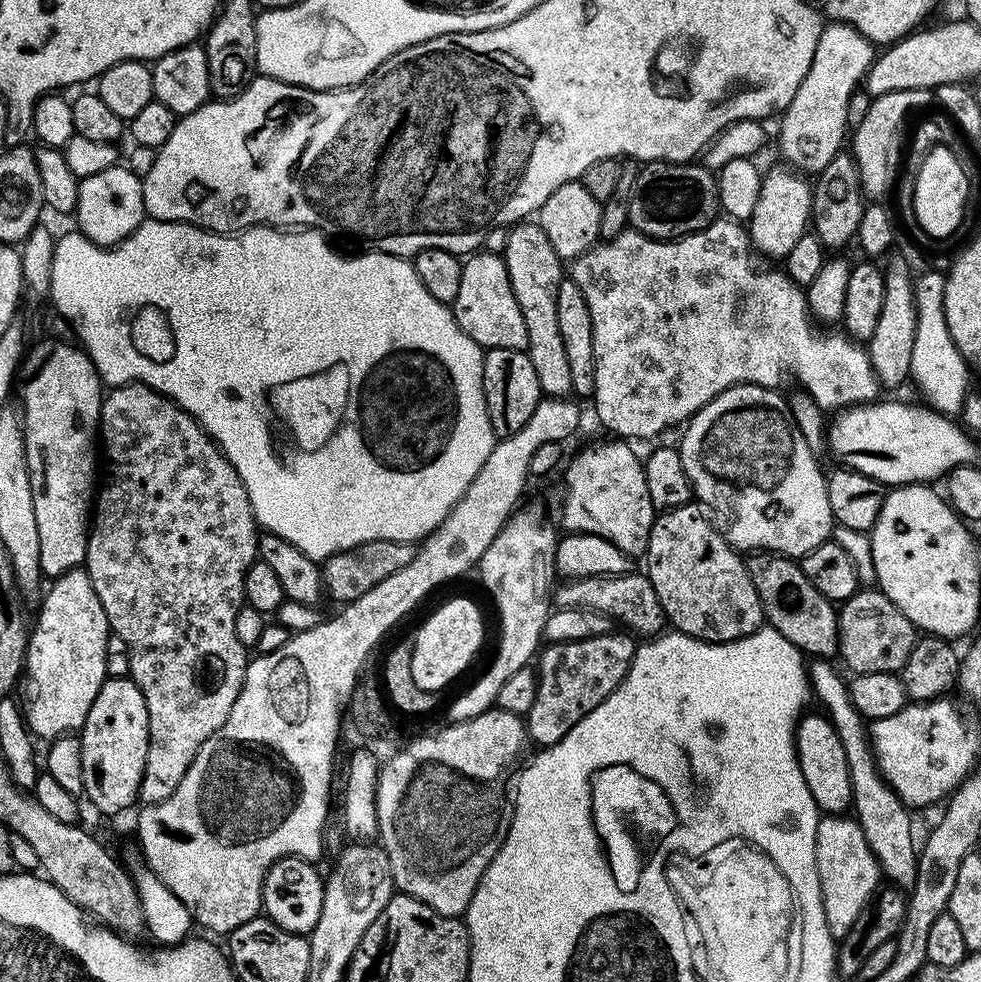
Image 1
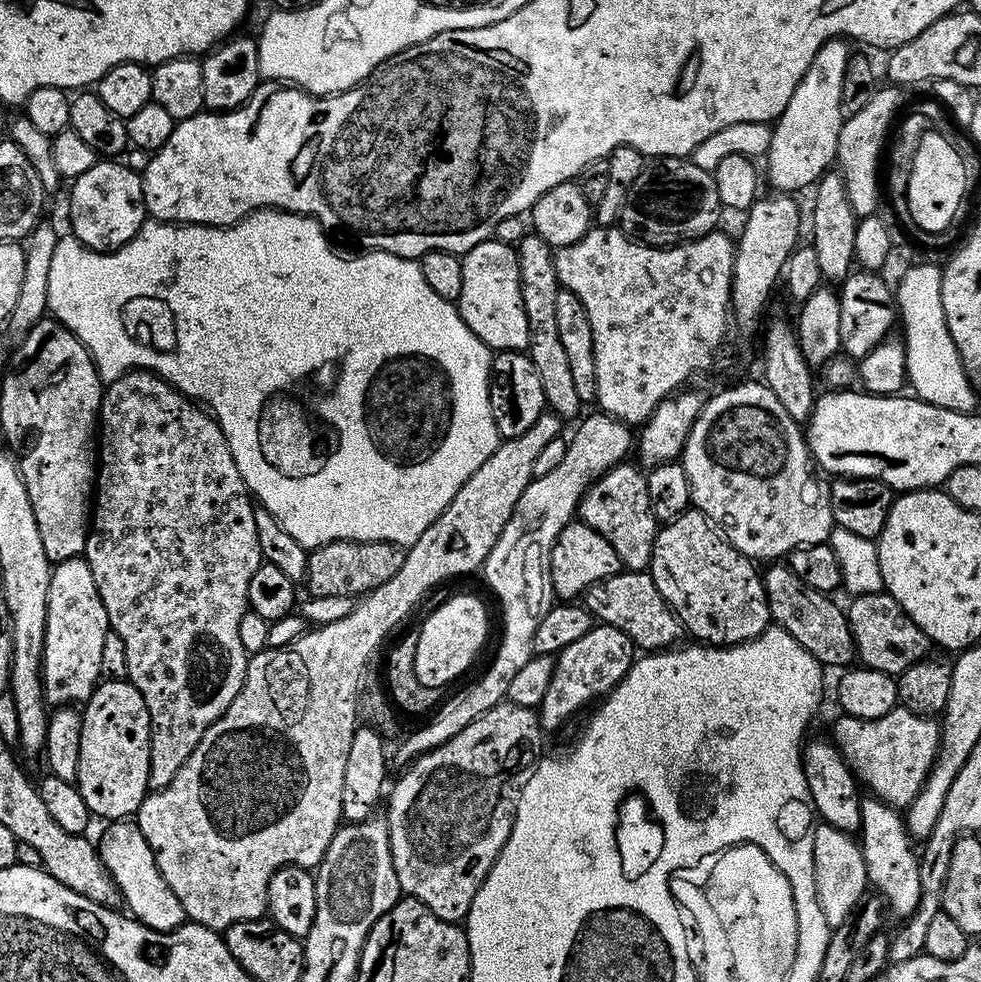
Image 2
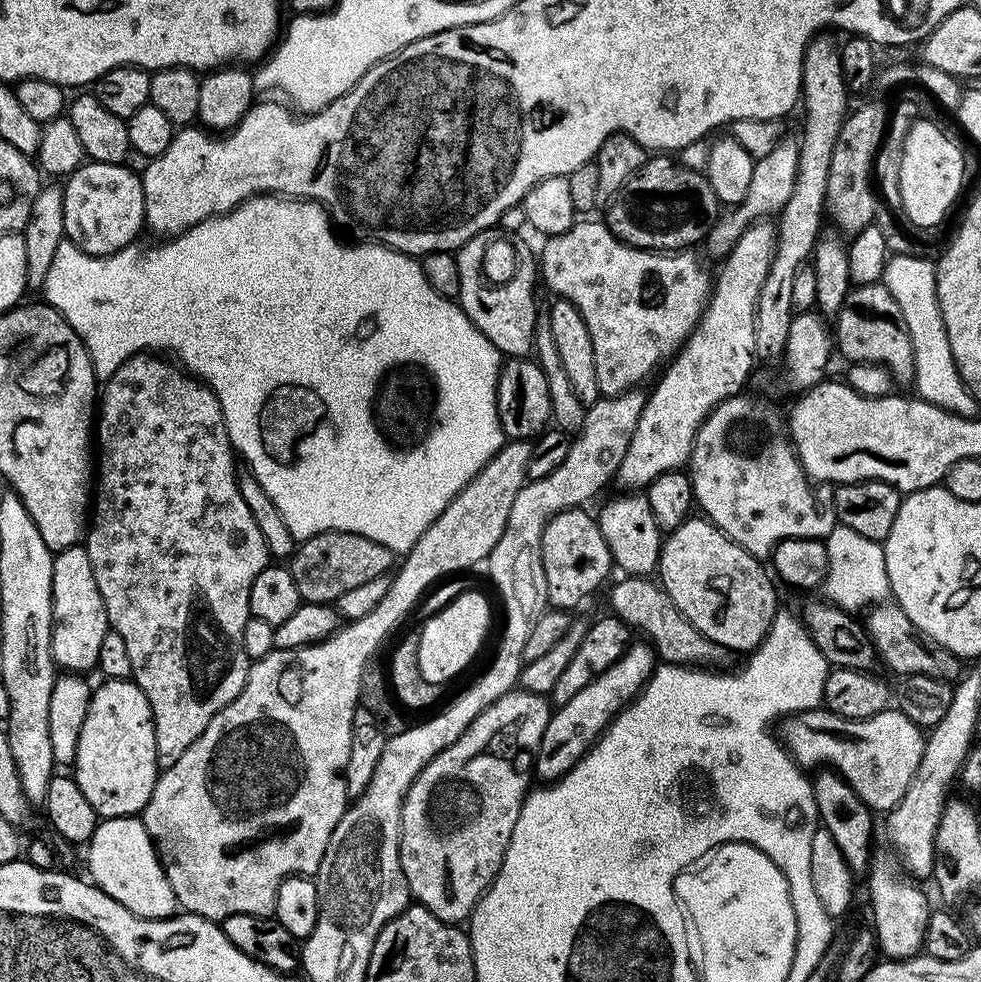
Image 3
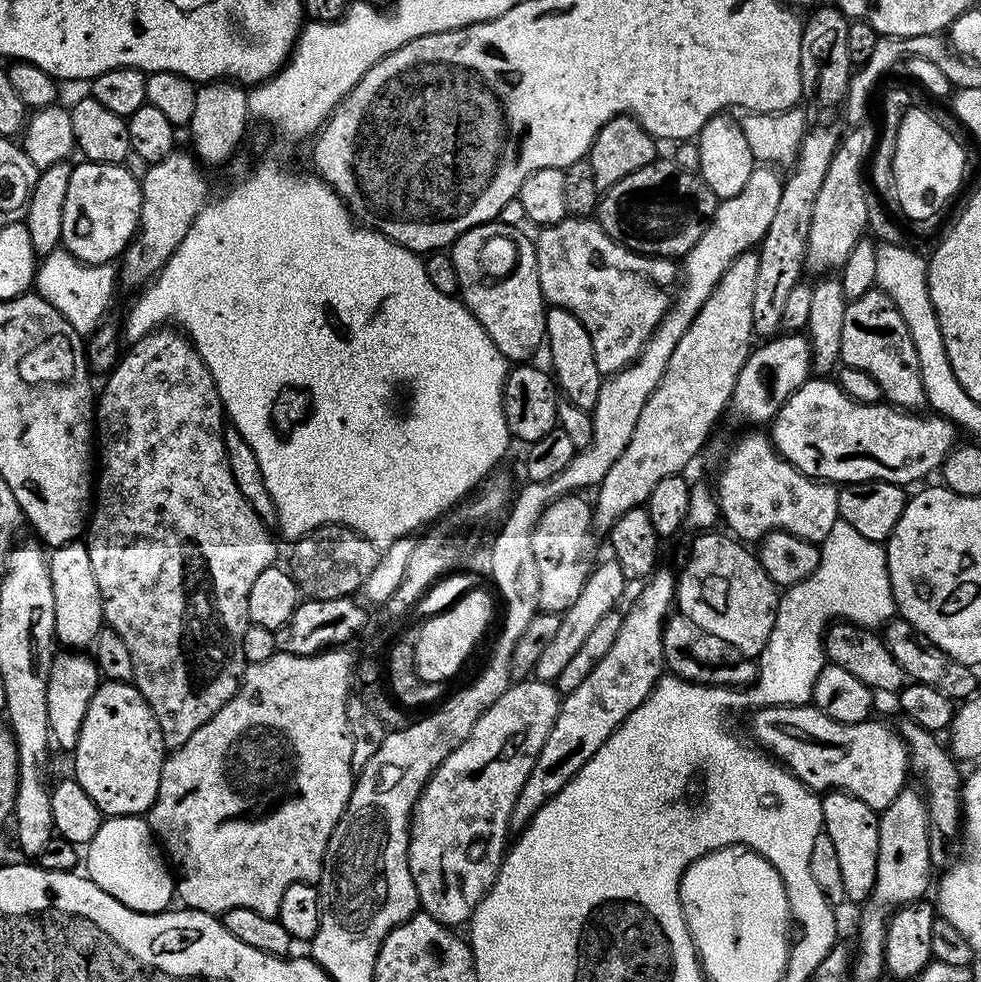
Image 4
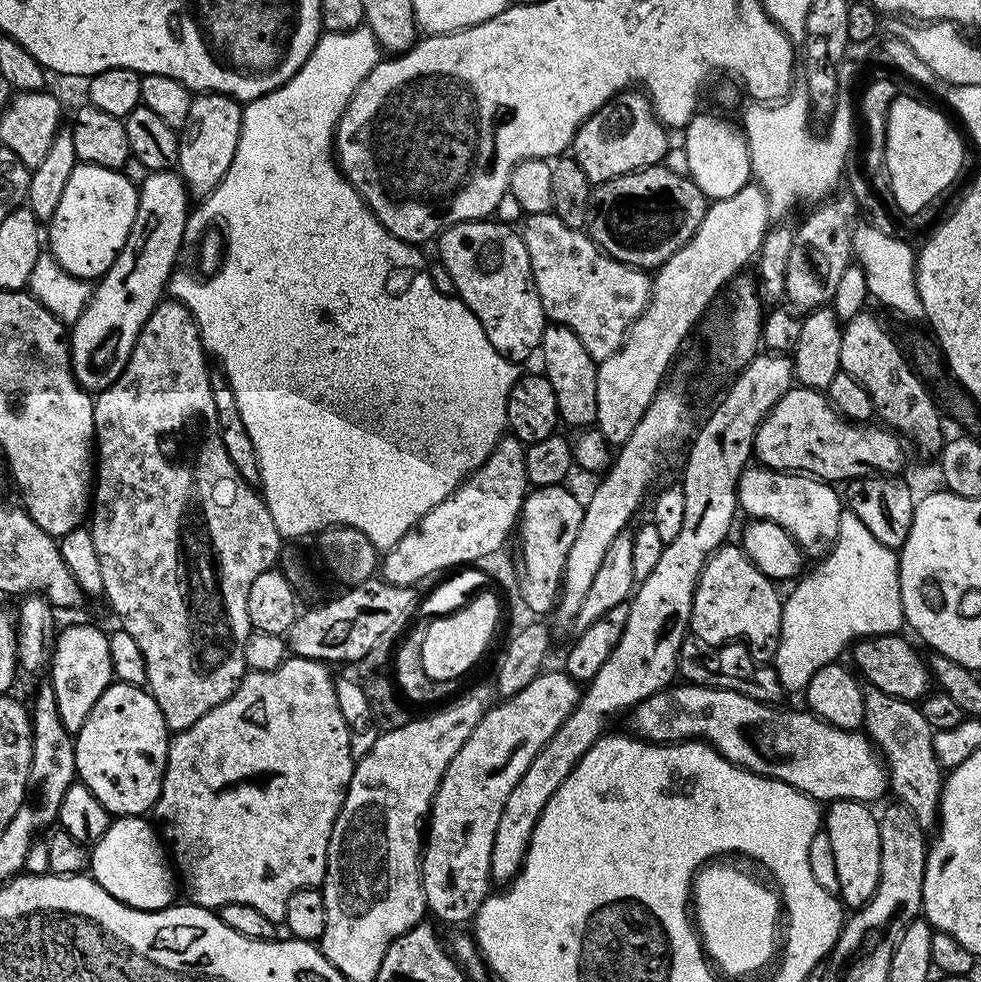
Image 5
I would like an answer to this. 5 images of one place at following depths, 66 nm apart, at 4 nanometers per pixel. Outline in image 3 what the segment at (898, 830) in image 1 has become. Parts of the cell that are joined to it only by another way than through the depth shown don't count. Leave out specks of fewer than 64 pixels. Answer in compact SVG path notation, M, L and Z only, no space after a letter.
M873 851L866 873L868 896L872 899L872 924L879 951L890 960L905 960L921 955L926 934L930 905L928 896L915 879L898 869L898 861L891 851Z

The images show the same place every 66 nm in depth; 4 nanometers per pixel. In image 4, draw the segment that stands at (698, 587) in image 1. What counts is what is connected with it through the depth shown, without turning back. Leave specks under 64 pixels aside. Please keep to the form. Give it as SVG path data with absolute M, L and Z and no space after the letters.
M704 530L692 544L684 569L676 576L679 611L706 634L738 646L746 656L759 657L774 630L778 585L762 570L755 551L747 552L736 540Z

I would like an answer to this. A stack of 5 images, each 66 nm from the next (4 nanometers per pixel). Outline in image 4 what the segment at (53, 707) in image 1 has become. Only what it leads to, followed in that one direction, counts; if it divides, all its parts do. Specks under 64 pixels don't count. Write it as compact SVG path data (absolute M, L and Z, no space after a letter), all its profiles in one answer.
M73 542L51 549L48 569L54 590L57 641L64 646L91 645L100 629L105 627L105 622L98 578L94 578L94 566L90 562L87 543Z

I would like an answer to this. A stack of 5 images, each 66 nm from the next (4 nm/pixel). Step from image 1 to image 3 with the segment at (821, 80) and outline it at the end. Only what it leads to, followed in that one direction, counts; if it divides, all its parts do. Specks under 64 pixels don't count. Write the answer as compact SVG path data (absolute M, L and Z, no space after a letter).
M781 139L770 150L770 154L759 157L753 166L753 174L749 190L740 204L735 205L729 214L721 215L716 225L712 227L708 234L706 247L713 252L717 258L723 258L728 255L728 251L736 245L738 238L747 230L749 224L757 223L761 218L768 218L771 214L779 213L786 201L790 198L790 190L794 190L796 181L796 171L798 170L798 158L800 157L800 146L795 139Z

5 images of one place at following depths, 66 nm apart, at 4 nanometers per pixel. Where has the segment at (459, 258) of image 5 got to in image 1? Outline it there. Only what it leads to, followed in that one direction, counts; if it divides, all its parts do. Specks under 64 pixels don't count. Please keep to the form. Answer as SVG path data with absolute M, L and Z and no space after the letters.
M477 250L463 261L464 269L462 270L462 287L458 290L458 298L452 305L452 315L455 316L458 326L466 334L470 334L470 338L474 338L474 342L478 342L481 348L487 350L490 348L519 348L521 350L527 349L526 342L526 322L522 322L522 310L518 310L518 302L514 302L514 290L510 290L510 274L506 274L506 262L503 255L499 252L490 252L487 250Z

